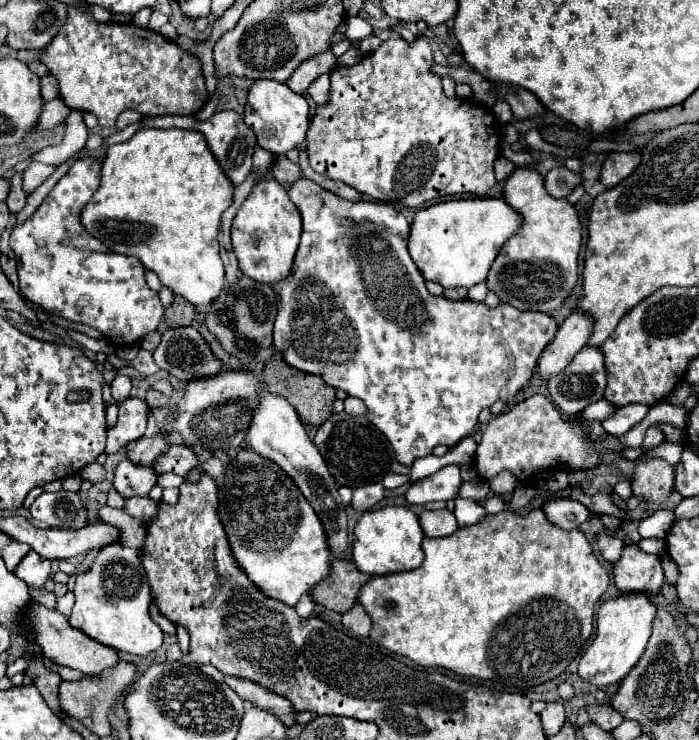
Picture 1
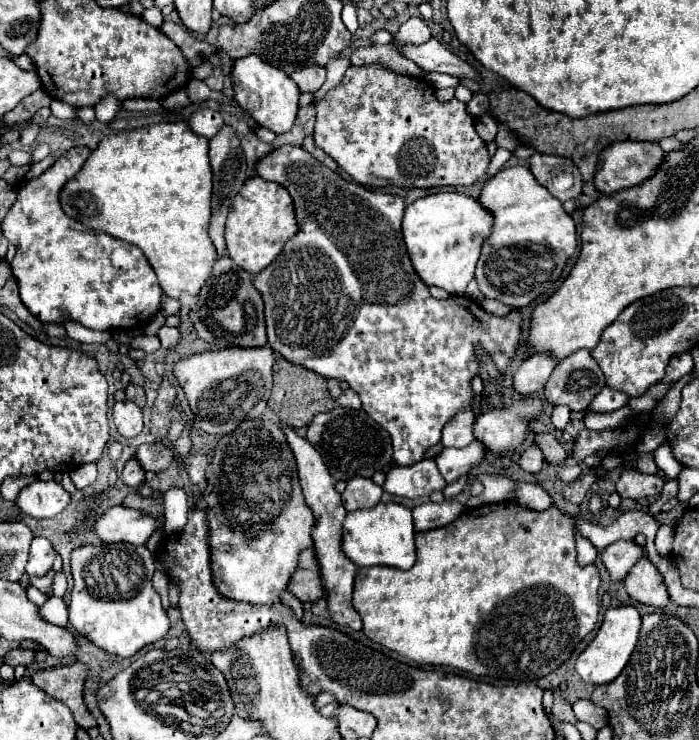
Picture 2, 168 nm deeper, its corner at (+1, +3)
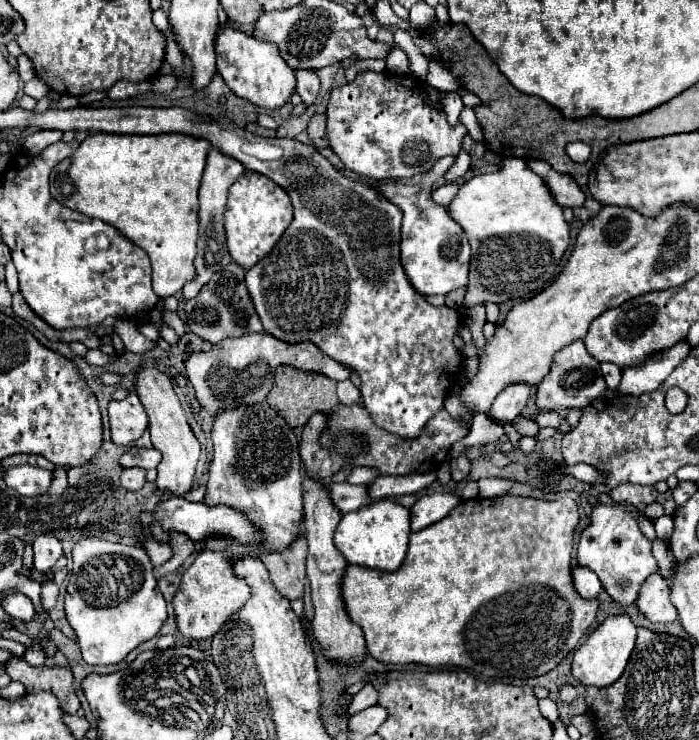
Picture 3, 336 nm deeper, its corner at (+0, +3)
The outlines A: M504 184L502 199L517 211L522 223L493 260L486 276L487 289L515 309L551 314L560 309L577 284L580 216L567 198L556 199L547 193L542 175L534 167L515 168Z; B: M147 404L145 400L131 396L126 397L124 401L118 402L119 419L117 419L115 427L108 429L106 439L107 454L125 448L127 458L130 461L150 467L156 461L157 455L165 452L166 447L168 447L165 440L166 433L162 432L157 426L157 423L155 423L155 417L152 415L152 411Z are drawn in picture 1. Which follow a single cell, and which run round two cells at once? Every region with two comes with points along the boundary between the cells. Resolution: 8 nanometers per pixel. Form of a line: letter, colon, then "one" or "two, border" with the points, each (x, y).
A: one
B: two, border (149, 409), (147, 411), (144, 433), (123, 447)

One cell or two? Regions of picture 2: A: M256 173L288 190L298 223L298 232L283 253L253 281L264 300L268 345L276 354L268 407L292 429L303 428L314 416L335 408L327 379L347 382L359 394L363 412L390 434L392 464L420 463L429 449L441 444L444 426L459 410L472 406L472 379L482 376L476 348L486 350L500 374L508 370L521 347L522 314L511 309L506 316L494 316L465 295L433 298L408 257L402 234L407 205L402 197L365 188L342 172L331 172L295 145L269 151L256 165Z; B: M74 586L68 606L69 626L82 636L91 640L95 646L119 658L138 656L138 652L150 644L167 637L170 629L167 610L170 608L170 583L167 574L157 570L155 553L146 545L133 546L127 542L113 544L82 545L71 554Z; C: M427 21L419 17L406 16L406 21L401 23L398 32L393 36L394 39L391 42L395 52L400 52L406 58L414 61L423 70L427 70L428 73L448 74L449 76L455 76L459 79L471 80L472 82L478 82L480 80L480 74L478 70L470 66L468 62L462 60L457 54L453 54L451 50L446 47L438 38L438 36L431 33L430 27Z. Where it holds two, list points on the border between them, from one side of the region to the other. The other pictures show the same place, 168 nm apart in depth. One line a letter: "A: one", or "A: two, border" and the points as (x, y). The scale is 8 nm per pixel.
A: two, border (276, 356), (278, 355), (293, 363), (297, 363), (327, 378)
B: two, border (156, 568), (151, 576), (151, 585), (159, 596), (161, 605), (166, 610)
C: two, border (435, 35), (421, 44), (405, 44), (400, 51)

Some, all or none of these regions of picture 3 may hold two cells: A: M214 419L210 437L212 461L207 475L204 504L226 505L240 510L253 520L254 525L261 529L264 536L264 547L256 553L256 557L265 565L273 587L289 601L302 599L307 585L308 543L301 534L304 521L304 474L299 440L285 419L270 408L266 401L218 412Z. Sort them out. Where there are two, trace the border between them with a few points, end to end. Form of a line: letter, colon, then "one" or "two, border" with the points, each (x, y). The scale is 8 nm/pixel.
A: two, border (301, 534), (281, 551), (259, 551)

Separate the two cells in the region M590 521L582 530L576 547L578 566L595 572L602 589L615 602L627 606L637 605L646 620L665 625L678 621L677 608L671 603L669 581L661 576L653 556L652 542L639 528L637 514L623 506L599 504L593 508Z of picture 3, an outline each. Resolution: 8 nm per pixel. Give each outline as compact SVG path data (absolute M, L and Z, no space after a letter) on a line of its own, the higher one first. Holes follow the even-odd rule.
M599 504L593 508L590 521L582 530L579 545L576 547L578 566L595 572L602 589L605 589L612 600L627 606L636 605L642 583L649 576L660 573L653 556L652 542L639 528L637 514L623 506Z
M655 573L642 583L636 603L646 620L655 624L673 624L678 621L677 608L671 603L669 581Z

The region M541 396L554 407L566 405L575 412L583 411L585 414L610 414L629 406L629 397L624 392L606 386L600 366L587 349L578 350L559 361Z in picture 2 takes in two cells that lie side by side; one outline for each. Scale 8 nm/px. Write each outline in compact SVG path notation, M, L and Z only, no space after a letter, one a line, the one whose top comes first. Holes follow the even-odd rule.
M581 349L559 361L556 369L552 372L552 376L548 379L541 396L547 403L554 405L554 407L566 405L575 412L585 412L592 399L595 398L605 386L606 381L604 374L601 372L596 360L594 360L591 351Z
M605 386L595 398L592 399L585 414L610 414L616 412L625 406L629 406L629 397L624 392Z

